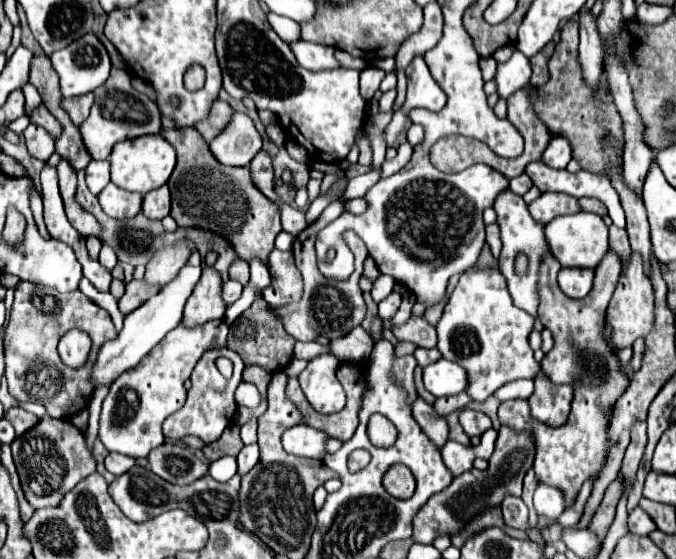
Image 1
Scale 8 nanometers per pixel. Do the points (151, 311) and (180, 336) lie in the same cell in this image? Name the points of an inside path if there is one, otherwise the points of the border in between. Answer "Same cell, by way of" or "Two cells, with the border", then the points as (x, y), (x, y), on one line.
Two cells, with the border (113, 383), (126, 370), (131, 370), (141, 363), (142, 358), (149, 355), (164, 339), (164, 336), (170, 330), (176, 328), (182, 321)

